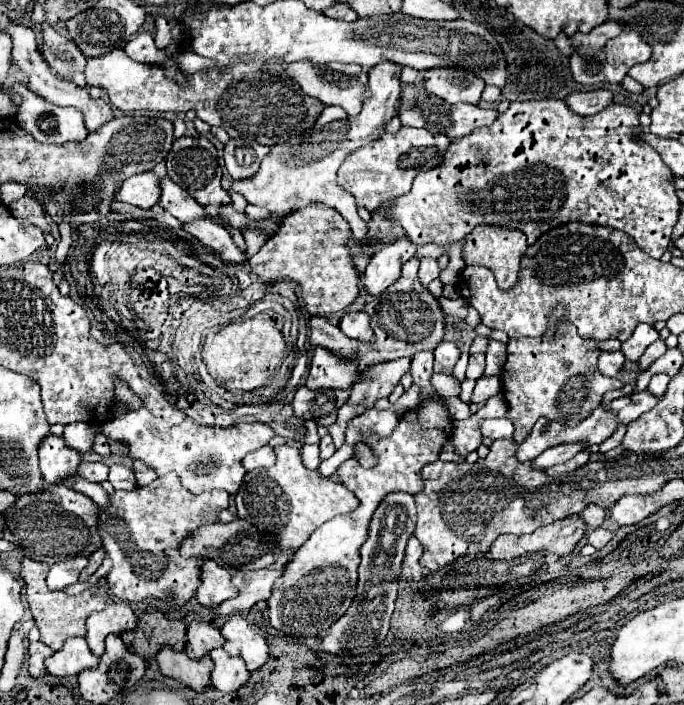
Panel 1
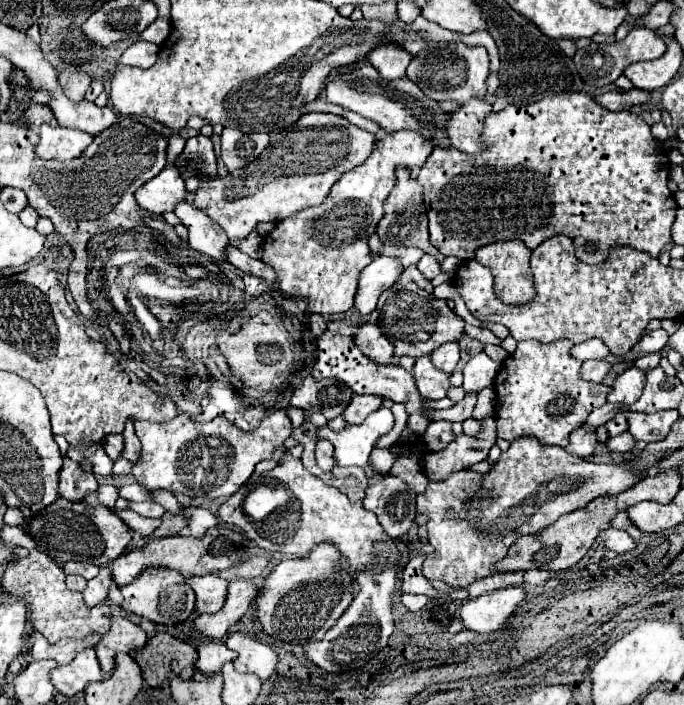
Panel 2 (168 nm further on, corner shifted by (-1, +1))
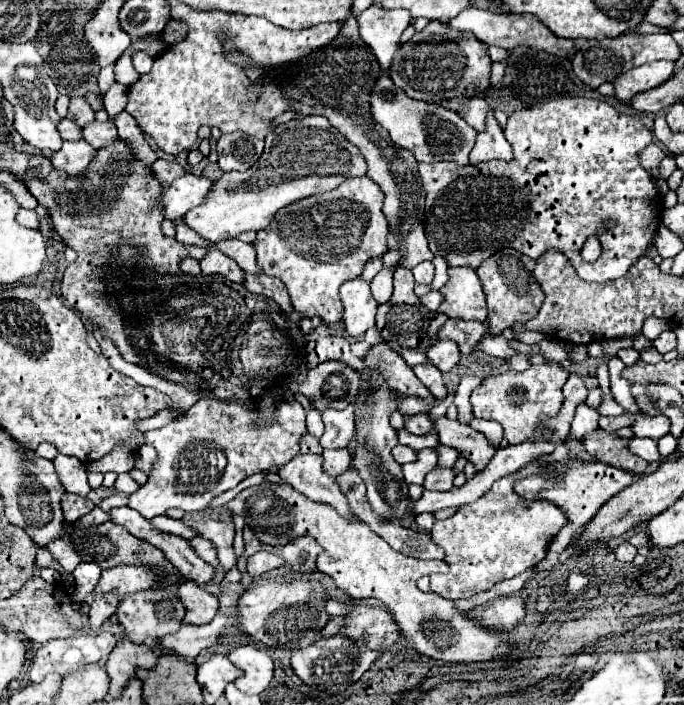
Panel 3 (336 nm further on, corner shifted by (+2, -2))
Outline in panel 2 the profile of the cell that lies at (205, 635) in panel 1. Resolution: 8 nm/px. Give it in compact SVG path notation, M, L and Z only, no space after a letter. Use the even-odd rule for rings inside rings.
M202 641L198 647L198 663L196 669L204 675L220 673L222 665L234 661L236 653L230 651L222 641Z

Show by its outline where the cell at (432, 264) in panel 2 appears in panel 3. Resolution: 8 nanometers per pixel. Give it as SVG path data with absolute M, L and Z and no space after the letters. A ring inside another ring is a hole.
M421 262L421 264L417 264L417 266L413 268L415 282L419 282L419 284L431 284L433 274L435 274L433 262Z

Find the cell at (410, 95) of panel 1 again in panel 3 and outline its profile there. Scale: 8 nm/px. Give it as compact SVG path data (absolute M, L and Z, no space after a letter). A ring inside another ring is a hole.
M493 110L487 112L487 120L485 120L485 130L477 134L477 142L473 146L471 164L477 162L487 162L487 160L511 160L513 158L513 150L509 146L509 142L503 136L503 130L499 128Z

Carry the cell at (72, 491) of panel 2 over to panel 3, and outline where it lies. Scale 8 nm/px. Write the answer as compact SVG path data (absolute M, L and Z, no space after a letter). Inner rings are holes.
M65 492L63 500L61 500L61 506L63 506L63 514L65 514L65 520L67 522L77 522L83 514L91 512L93 510L93 502L83 498L83 496L77 496L77 494L71 494L71 492Z

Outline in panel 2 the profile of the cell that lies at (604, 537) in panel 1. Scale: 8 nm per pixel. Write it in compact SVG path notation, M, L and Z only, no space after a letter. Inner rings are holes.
M608 529L604 533L606 533L606 547L612 549L612 551L616 551L616 553L626 553L626 551L632 551L636 547L634 539L626 531Z

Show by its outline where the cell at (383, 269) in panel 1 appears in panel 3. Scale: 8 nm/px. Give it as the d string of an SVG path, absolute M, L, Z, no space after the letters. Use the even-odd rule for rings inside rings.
M361 276L353 278L341 286L339 294L345 306L343 324L349 336L361 336L367 328L375 326L375 312L379 304L373 298L371 284L367 280Z

